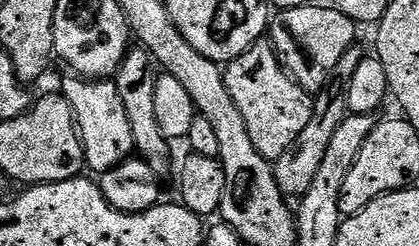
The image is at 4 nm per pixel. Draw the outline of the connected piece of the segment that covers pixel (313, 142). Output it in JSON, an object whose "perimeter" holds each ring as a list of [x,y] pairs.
{"perimeter":[[[355,47],[344,51],[340,63],[336,63],[334,76],[326,82],[326,88],[320,90],[314,97],[314,110],[312,119],[308,119],[308,127],[304,127],[304,131],[300,131],[300,139],[296,139],[296,143],[292,143],[292,147],[288,147],[288,151],[284,151],[284,155],[280,155],[278,160],[273,162],[274,178],[283,197],[301,199],[308,191],[308,187],[312,187],[312,182],[316,179],[316,170],[324,159],[324,151],[328,151],[328,143],[332,143],[332,135],[336,135],[336,127],[340,127],[340,123],[348,115],[346,92],[348,83],[356,67],[360,67],[364,56],[363,50],[360,49]]]}

